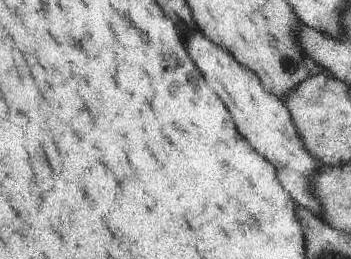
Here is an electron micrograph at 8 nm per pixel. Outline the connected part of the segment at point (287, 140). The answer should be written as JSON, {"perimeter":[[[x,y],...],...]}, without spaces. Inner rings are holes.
{"perimeter":[[[191,30],[185,36],[185,46],[187,46],[191,60],[201,70],[207,86],[211,86],[211,90],[223,100],[223,104],[227,104],[227,110],[233,116],[239,134],[243,134],[243,138],[247,138],[247,142],[253,146],[253,150],[257,154],[261,154],[275,166],[275,172],[277,172],[277,164],[281,166],[279,172],[287,172],[279,178],[281,186],[287,190],[287,194],[301,208],[307,208],[309,212],[319,214],[319,202],[315,202],[313,194],[307,190],[307,180],[317,170],[317,162],[303,148],[303,144],[295,132],[295,126],[291,124],[291,116],[289,116],[287,108],[273,94],[267,94],[267,90],[263,90],[259,79],[255,74],[251,74],[251,70],[247,70],[247,67],[235,62],[231,58],[231,54],[227,54],[227,50],[209,42],[199,30]]]}

